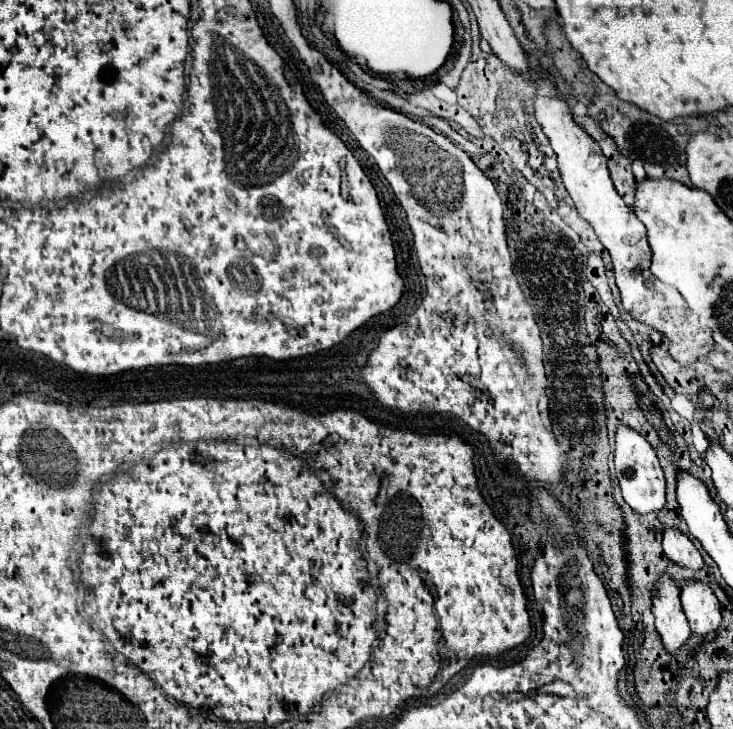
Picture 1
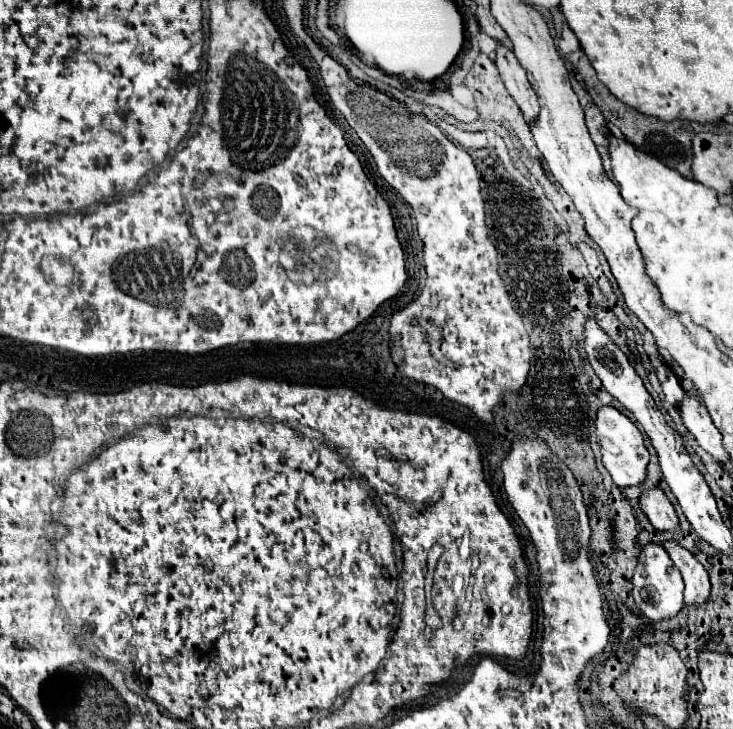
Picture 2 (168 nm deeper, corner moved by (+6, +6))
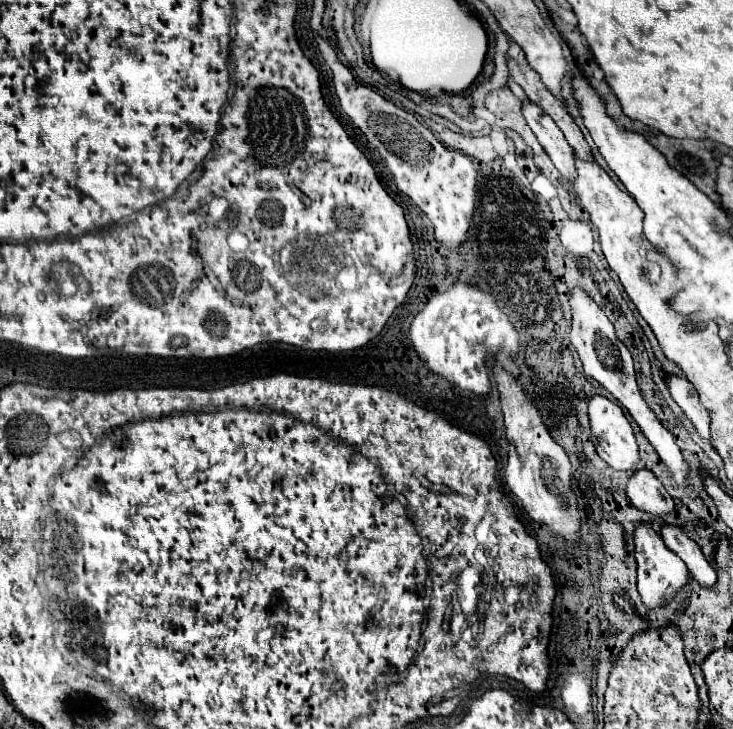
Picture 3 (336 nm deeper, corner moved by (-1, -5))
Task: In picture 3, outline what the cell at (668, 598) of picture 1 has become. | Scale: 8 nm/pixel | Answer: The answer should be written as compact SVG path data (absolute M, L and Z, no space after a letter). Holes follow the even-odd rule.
M640 523L634 531L634 543L636 543L636 561L638 561L638 593L648 609L658 609L676 599L676 595L684 593L690 583L690 573L684 565L684 561L672 553L662 537L652 531L648 525Z

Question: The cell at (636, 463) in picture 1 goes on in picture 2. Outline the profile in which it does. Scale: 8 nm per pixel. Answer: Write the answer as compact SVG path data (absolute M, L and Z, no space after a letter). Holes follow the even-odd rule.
M601 406L597 410L597 418L595 418L595 434L597 434L599 446L601 446L603 466L611 474L613 482L621 488L643 484L647 462L649 462L649 452L643 444L643 436L637 430L637 426L625 414L621 414L617 408Z

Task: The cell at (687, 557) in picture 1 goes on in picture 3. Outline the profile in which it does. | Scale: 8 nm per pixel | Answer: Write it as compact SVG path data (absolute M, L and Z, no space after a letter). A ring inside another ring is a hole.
M640 469L630 477L626 495L630 497L630 501L636 509L640 509L656 519L664 519L668 513L674 511L672 497L648 469Z

